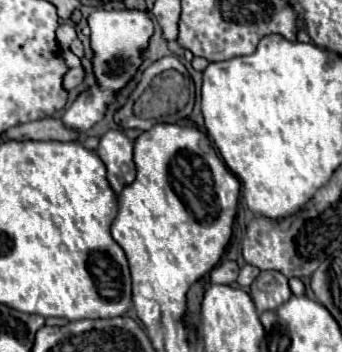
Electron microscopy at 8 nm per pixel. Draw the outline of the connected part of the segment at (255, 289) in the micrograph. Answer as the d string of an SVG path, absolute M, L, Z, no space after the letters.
M262 271L258 279L250 287L250 295L258 313L272 311L284 301L290 299L292 291L288 287L288 279L278 271Z

